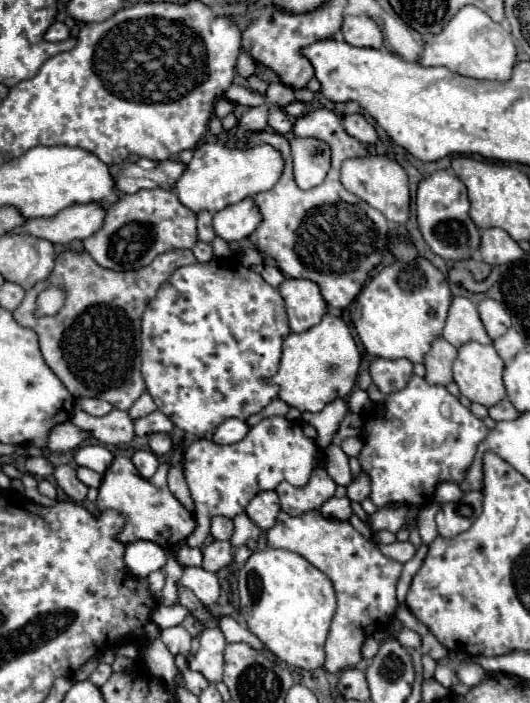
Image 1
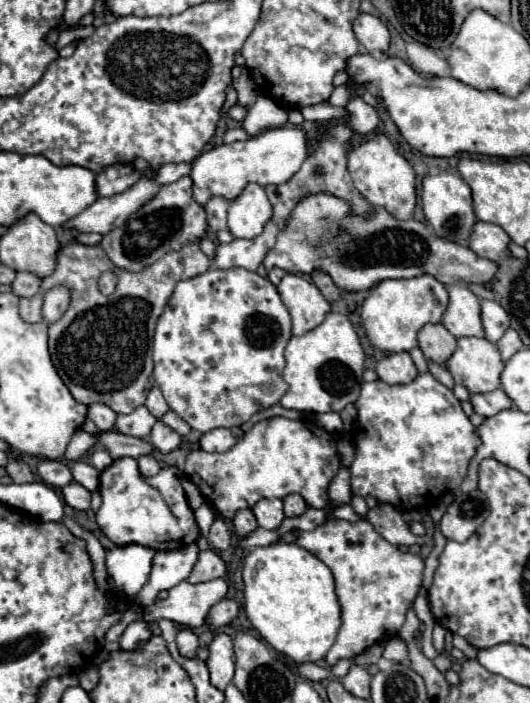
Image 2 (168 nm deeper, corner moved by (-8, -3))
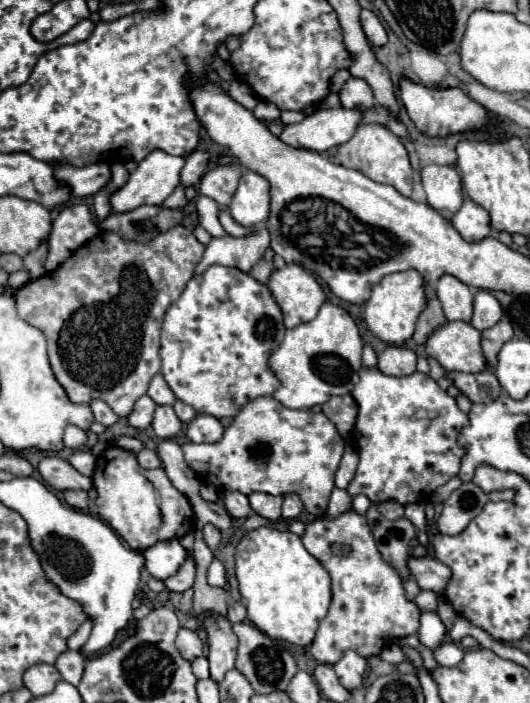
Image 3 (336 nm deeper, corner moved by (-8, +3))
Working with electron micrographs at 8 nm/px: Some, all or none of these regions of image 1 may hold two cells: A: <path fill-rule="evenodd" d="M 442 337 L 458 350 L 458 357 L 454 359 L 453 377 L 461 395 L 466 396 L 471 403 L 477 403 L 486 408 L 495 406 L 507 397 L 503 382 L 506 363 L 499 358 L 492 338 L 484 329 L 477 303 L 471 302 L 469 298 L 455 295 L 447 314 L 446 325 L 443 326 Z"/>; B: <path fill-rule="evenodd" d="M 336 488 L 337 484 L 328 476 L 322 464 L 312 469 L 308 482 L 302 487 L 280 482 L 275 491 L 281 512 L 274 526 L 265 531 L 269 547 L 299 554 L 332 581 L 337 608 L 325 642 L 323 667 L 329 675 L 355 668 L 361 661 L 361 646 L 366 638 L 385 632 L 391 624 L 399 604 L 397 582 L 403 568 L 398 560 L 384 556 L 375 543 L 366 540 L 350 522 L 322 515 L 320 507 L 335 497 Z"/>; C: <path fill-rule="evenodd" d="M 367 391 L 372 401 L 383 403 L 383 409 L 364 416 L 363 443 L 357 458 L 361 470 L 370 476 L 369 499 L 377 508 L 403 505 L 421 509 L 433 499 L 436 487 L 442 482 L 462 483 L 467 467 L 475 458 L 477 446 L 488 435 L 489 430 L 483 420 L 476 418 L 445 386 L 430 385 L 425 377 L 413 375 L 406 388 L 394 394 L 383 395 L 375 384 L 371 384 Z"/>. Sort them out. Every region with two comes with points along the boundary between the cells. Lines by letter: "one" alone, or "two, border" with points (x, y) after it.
A: two, border (492, 344), (468, 341), (457, 349)
B: two, border (281, 511), (291, 515), (297, 515), (310, 510), (318, 511)
C: one

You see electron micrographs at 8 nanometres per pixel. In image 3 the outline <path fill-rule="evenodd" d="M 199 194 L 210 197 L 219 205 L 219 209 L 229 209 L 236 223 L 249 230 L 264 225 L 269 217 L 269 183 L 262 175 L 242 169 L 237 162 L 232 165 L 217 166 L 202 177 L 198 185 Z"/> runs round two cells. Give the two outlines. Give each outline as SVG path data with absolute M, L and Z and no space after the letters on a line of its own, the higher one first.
M237 162L232 165L217 166L202 177L198 185L199 194L210 197L219 205L219 209L227 209L241 177L242 168Z
M242 169L238 188L227 209L236 223L249 230L264 225L269 217L269 183L262 175Z

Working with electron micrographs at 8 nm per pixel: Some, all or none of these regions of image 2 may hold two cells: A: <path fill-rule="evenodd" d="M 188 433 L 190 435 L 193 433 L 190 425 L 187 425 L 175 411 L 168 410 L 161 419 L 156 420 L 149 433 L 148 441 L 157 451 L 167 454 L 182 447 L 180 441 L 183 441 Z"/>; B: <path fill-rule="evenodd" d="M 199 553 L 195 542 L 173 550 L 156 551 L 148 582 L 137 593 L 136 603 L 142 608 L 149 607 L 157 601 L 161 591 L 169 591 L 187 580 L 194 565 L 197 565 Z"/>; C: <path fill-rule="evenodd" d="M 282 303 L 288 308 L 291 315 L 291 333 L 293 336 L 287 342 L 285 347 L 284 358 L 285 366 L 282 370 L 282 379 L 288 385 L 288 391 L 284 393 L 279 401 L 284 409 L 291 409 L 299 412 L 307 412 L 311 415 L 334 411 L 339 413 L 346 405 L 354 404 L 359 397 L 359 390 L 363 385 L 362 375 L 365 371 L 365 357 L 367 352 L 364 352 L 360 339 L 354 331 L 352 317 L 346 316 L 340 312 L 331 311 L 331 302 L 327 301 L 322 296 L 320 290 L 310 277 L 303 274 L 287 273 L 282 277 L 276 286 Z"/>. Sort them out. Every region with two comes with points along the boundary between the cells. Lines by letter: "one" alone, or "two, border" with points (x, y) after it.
A: two, border (160, 420), (172, 428), (183, 437)
B: one
C: two, border (330, 310), (316, 326), (302, 334), (293, 336)

